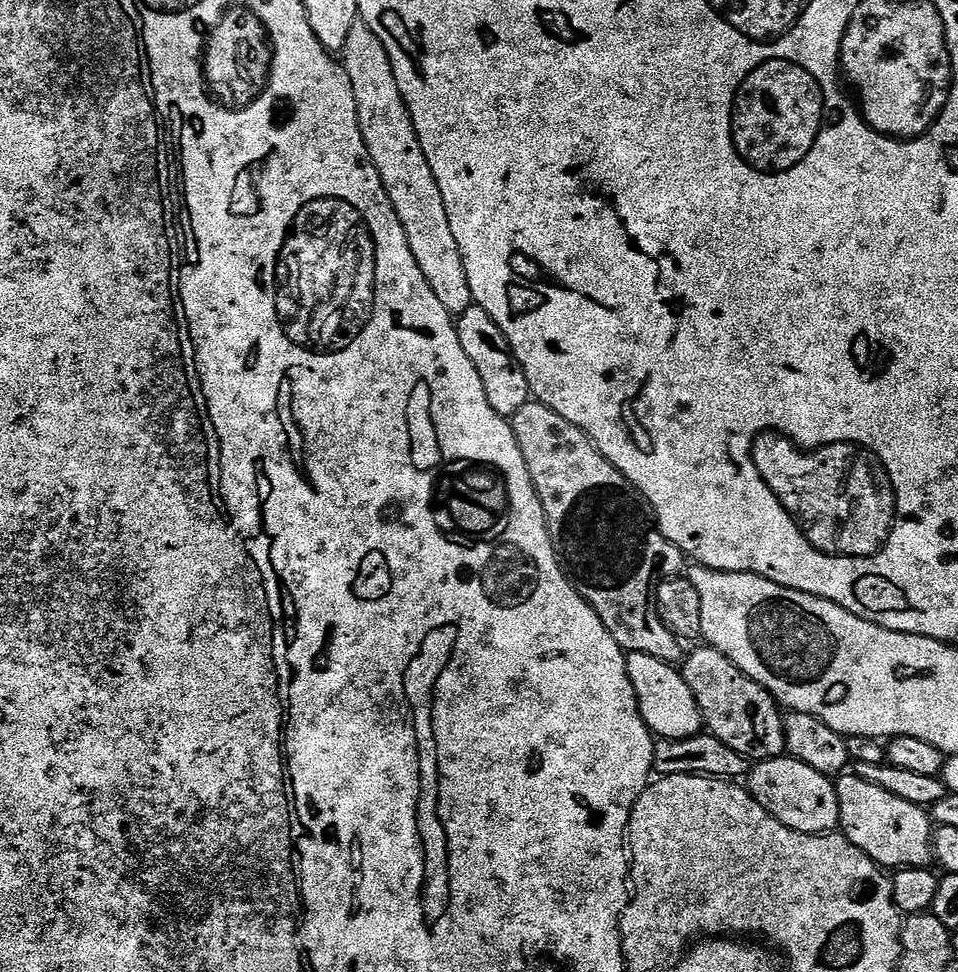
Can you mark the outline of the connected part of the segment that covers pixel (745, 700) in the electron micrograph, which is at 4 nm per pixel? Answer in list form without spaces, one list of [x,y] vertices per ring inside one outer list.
[[[699,647],[689,654],[688,661],[686,656],[682,671],[704,716],[707,731],[726,742],[730,750],[738,750],[738,754],[757,761],[785,755],[788,746],[784,737],[785,717],[776,697],[734,666],[717,648]]]

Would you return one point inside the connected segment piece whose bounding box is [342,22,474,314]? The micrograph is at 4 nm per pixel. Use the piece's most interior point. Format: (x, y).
(387, 129)

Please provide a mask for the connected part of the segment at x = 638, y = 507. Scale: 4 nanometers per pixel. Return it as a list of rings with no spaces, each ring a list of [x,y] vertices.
[[[530,402],[522,406],[518,414],[510,417],[510,423],[518,442],[518,450],[522,450],[532,485],[540,495],[552,545],[556,547],[556,554],[560,557],[565,573],[575,584],[576,591],[596,611],[598,618],[602,618],[606,630],[610,630],[614,642],[618,642],[625,653],[650,654],[675,665],[681,659],[682,644],[674,633],[666,630],[658,614],[656,588],[662,574],[676,574],[680,567],[685,567],[684,553],[657,530],[656,513],[645,501],[643,494],[596,449],[596,443],[582,429],[574,426],[574,422],[566,422],[566,418],[562,418],[562,414],[550,406]]]

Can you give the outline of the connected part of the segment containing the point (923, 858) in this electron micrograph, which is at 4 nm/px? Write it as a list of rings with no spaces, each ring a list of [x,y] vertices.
[[[855,774],[841,775],[835,785],[840,799],[840,828],[843,835],[881,868],[922,868],[933,863],[934,824],[921,805],[895,796],[882,786],[871,784]]]

